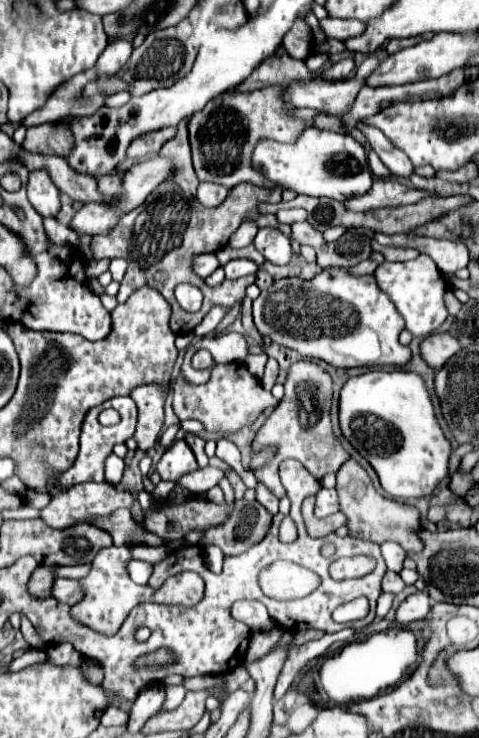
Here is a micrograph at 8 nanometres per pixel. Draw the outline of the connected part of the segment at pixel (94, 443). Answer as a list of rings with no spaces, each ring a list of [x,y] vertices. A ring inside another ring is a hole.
[[[113,397],[113,399],[105,401],[105,403],[101,403],[99,407],[91,409],[91,411],[87,413],[85,421],[83,421],[83,427],[81,427],[79,455],[77,455],[73,467],[67,469],[67,471],[61,475],[59,483],[61,483],[65,489],[69,489],[69,487],[73,487],[73,485],[77,485],[77,483],[85,483],[85,481],[105,481],[105,477],[103,477],[105,459],[113,453],[113,447],[115,447],[117,443],[125,443],[125,441],[135,433],[135,423],[137,423],[137,407],[135,407],[135,401],[133,401],[131,397]],[[109,407],[117,409],[117,411],[121,413],[121,421],[119,421],[117,425],[113,425],[113,427],[103,427],[103,425],[97,421],[97,417],[99,417],[99,413],[101,413],[103,409],[109,409]]]

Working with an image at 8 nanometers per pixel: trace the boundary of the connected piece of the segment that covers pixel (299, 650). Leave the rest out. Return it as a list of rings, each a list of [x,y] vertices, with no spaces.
[[[352,628],[343,629],[335,633],[325,633],[321,639],[317,641],[309,641],[301,647],[295,647],[291,649],[287,661],[282,668],[282,678],[278,678],[274,689],[275,699],[281,699],[283,695],[287,693],[295,675],[307,665],[307,661],[315,659],[315,657],[321,657],[323,653],[326,653],[327,649],[337,641],[349,642],[355,634],[355,630]]]

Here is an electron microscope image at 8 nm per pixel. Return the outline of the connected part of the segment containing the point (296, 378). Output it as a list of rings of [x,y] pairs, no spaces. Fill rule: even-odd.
[[[297,361],[295,365],[291,365],[285,381],[285,397],[267,417],[265,425],[261,427],[253,443],[253,453],[259,451],[263,445],[275,445],[279,449],[277,457],[271,463],[255,471],[257,481],[265,483],[275,497],[279,499],[285,497],[285,489],[279,483],[281,461],[297,459],[315,479],[321,479],[327,473],[337,473],[339,467],[349,459],[349,453],[341,447],[341,443],[335,439],[331,431],[331,419],[329,419],[331,397],[333,397],[333,381],[321,367],[317,367],[313,361]]]

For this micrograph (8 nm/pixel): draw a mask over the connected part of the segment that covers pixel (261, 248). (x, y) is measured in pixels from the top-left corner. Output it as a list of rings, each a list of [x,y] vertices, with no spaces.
[[[277,227],[259,229],[259,233],[253,239],[253,245],[267,261],[271,261],[275,265],[287,265],[291,261],[291,253],[293,253],[291,241]]]

